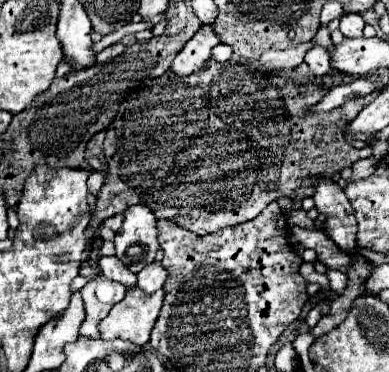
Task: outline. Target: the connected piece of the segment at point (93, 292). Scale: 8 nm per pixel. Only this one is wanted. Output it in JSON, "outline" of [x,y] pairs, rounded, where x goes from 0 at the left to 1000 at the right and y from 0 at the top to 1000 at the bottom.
{"outline":[[[249,742],[219,763],[208,780],[224,855],[208,876],[208,898],[219,909],[254,909],[254,866],[280,844],[280,833],[321,796],[316,763],[285,758],[270,742]]]}

